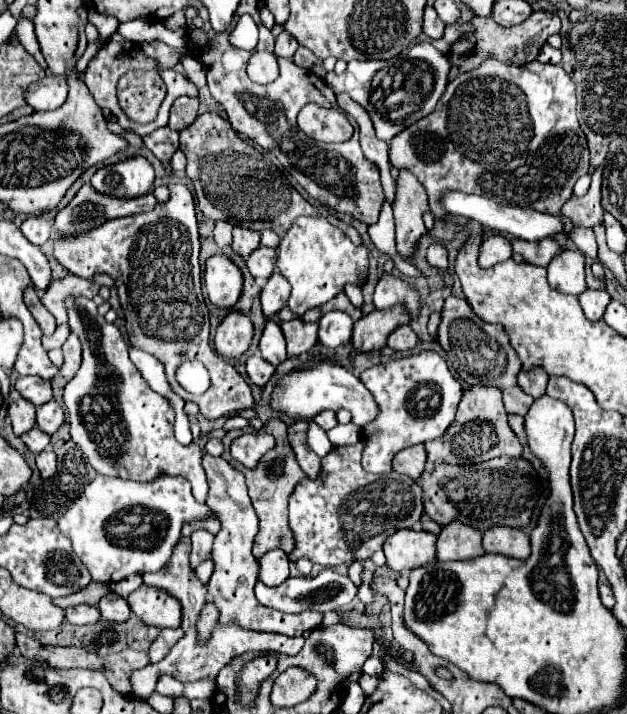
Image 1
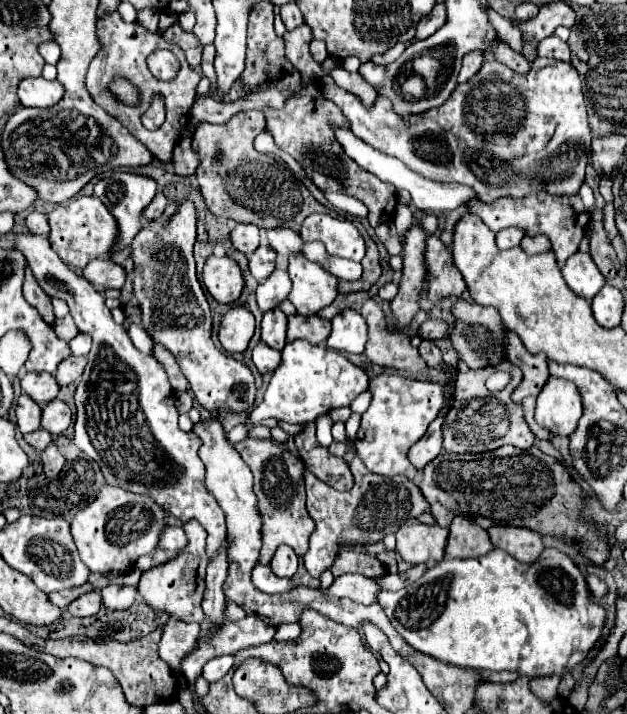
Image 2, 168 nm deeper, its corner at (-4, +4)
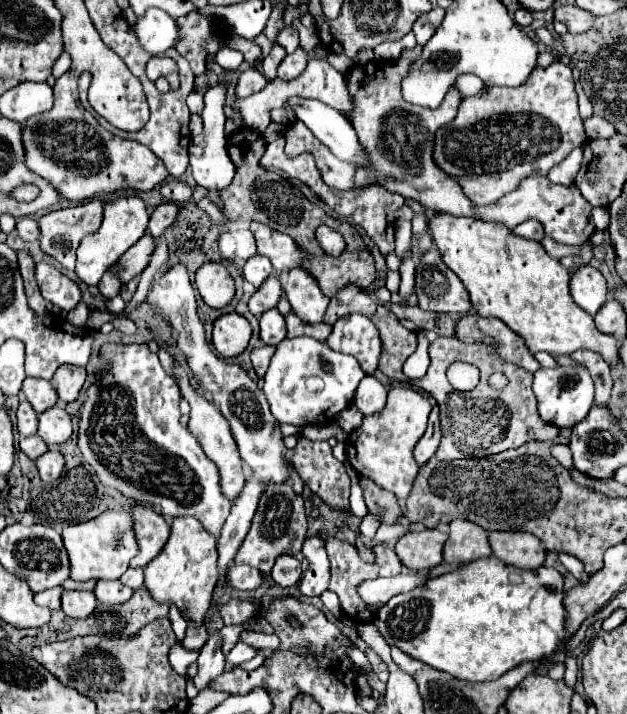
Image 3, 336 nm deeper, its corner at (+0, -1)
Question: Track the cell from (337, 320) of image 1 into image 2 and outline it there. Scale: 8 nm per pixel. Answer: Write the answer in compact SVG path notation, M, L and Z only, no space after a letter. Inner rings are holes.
M345 309L345 311L337 313L337 317L333 317L331 323L333 323L333 331L327 339L327 345L331 349L347 351L347 353L363 353L365 351L367 323L357 311Z

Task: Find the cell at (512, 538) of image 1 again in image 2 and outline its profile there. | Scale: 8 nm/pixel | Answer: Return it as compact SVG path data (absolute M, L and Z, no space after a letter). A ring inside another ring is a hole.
M491 527L489 529L491 543L509 555L513 555L521 563L533 563L541 551L545 549L541 543L541 535L529 531L525 527Z

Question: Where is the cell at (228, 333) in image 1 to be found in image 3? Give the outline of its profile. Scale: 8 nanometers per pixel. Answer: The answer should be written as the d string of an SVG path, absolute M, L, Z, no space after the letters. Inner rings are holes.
M229 312L213 322L213 346L219 356L235 358L239 356L251 338L251 326L245 316Z

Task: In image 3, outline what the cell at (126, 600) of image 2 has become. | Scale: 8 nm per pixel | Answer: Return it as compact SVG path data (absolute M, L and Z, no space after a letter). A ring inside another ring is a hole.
M97 580L97 586L95 586L95 596L99 602L105 602L105 604L121 604L125 600L131 598L133 590L127 588L125 584L121 582L111 582L111 580Z

